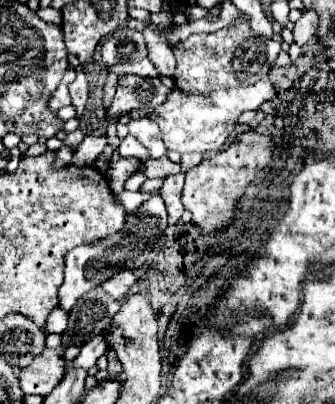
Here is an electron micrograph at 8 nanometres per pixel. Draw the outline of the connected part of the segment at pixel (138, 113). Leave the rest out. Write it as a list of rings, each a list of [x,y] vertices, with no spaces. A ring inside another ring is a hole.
[[[258,81],[250,87],[234,87],[234,89],[218,89],[208,95],[202,93],[186,93],[178,87],[170,89],[166,101],[158,107],[140,107],[128,113],[130,119],[152,119],[162,129],[162,141],[168,151],[178,153],[210,153],[224,147],[230,133],[234,131],[236,119],[248,111],[258,109],[264,101],[270,101],[276,95],[276,89],[270,81]]]

